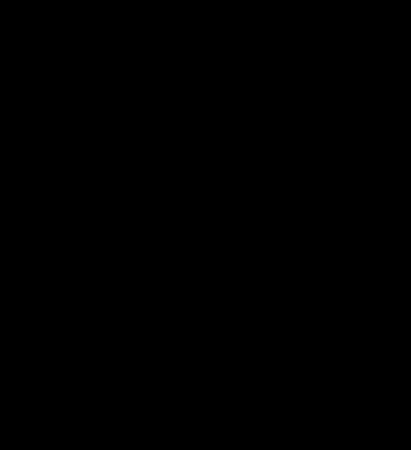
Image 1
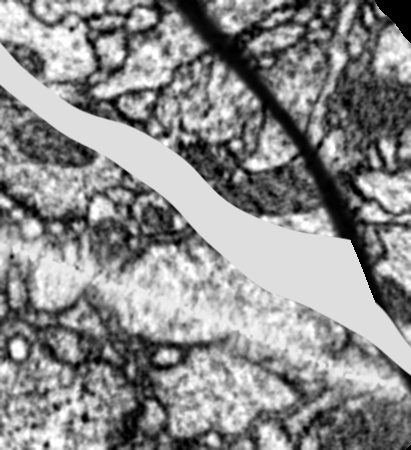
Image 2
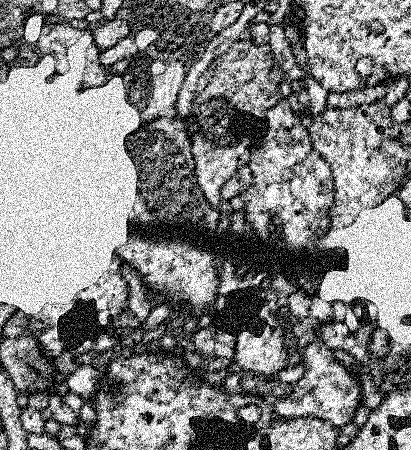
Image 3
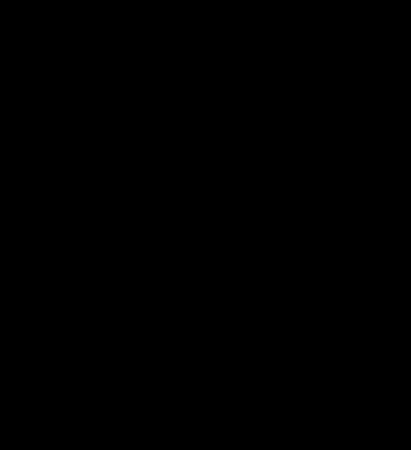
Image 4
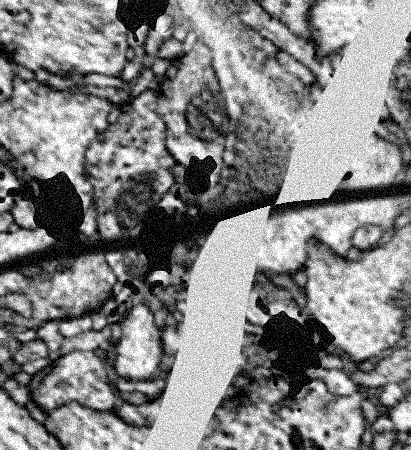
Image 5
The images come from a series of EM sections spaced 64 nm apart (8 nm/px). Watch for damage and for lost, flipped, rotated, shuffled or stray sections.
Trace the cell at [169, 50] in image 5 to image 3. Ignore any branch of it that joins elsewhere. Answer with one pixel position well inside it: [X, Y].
[259, 33]

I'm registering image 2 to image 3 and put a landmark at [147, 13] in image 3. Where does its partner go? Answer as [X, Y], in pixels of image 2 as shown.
[407, 107]

